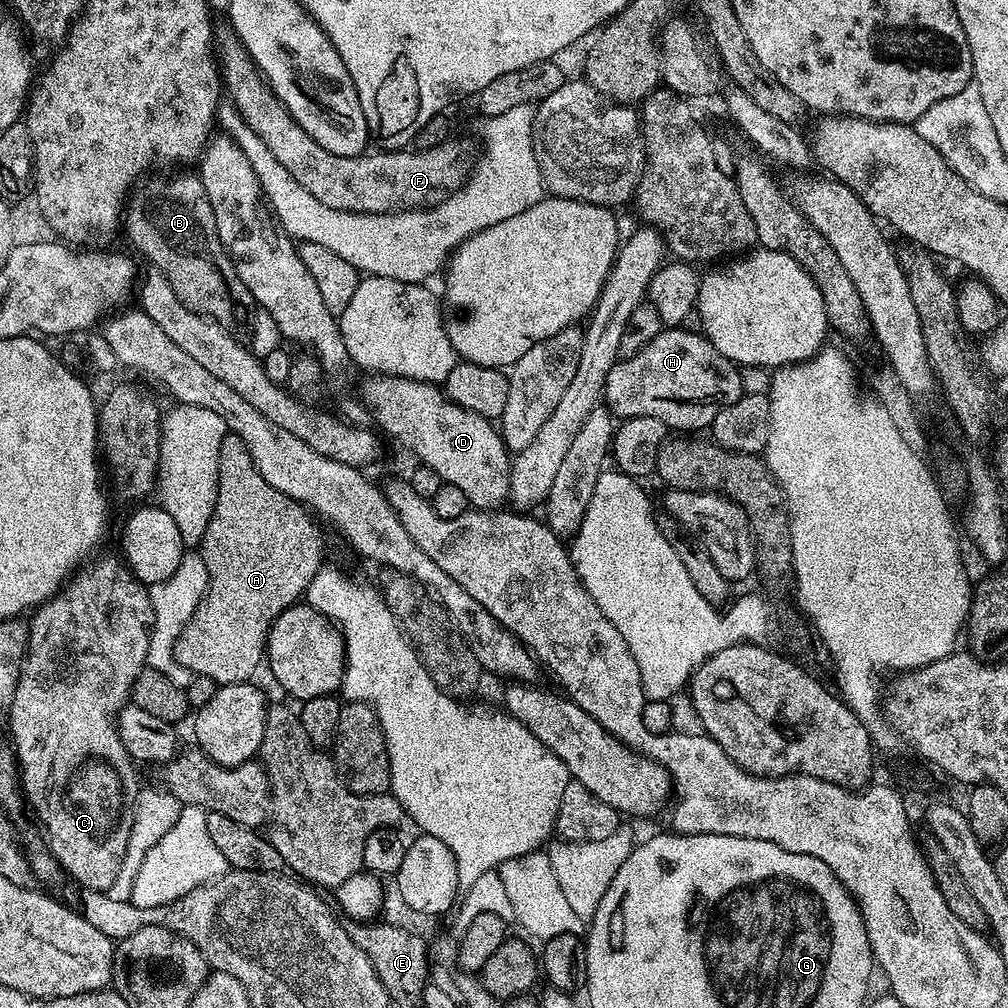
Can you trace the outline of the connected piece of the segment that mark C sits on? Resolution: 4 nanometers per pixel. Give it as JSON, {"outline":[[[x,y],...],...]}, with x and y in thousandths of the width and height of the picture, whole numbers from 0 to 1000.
{"outline":[[[118,555],[99,556],[96,560],[88,559],[80,563],[64,578],[56,590],[51,591],[45,599],[31,608],[32,615],[28,619],[28,643],[24,646],[24,656],[20,658],[18,681],[14,685],[14,692],[8,701],[8,726],[12,729],[11,745],[14,747],[14,758],[18,763],[18,781],[23,793],[32,801],[40,821],[44,824],[47,844],[61,862],[64,861],[83,883],[102,885],[117,871],[117,863],[121,859],[121,851],[125,847],[125,831],[129,831],[129,815],[133,804],[133,792],[137,785],[135,778],[135,762],[131,749],[121,740],[119,725],[116,722],[119,705],[128,697],[131,682],[137,669],[147,658],[147,631],[151,625],[150,593],[148,584],[134,574],[132,568]]]}

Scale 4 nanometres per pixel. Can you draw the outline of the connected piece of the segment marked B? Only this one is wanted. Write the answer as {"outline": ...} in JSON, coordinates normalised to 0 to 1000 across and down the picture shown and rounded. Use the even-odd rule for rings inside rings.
{"outline":[[[197,174],[179,175],[176,179],[151,179],[144,187],[138,187],[130,191],[121,214],[122,229],[127,229],[132,244],[151,261],[150,265],[154,269],[166,276],[173,292],[177,292],[186,306],[191,306],[199,313],[207,313],[216,318],[235,335],[245,334],[256,316],[256,303],[248,288],[244,288],[244,280],[236,276],[234,262],[216,236],[208,196]]]}

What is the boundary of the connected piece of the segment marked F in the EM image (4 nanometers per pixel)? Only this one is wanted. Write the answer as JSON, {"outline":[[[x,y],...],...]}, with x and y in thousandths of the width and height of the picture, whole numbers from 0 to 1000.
{"outline":[[[226,34],[219,44],[217,41],[216,60],[220,64],[221,86],[225,92],[227,89],[229,102],[237,109],[241,119],[260,137],[264,145],[268,145],[272,157],[276,157],[276,161],[280,161],[280,165],[288,169],[288,174],[292,176],[292,181],[296,181],[296,185],[308,188],[308,192],[312,192],[315,200],[331,208],[383,212],[384,210],[410,210],[412,206],[430,206],[432,202],[437,202],[443,194],[449,194],[455,187],[459,187],[470,170],[474,158],[473,148],[472,151],[468,148],[466,140],[452,139],[453,137],[445,137],[440,143],[416,149],[372,149],[373,151],[366,150],[359,155],[327,153],[327,149],[323,149],[323,145],[315,145],[315,141],[312,141],[312,137],[308,137],[308,133],[304,133],[304,129],[296,125],[288,109],[280,105],[280,101],[270,92],[258,68],[254,66],[248,54],[233,35]]]}

